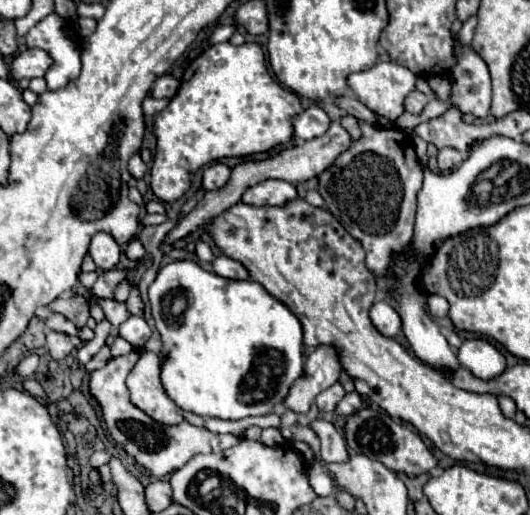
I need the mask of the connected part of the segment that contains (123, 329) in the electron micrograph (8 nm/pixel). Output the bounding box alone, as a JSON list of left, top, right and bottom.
[118,315,152,349]

